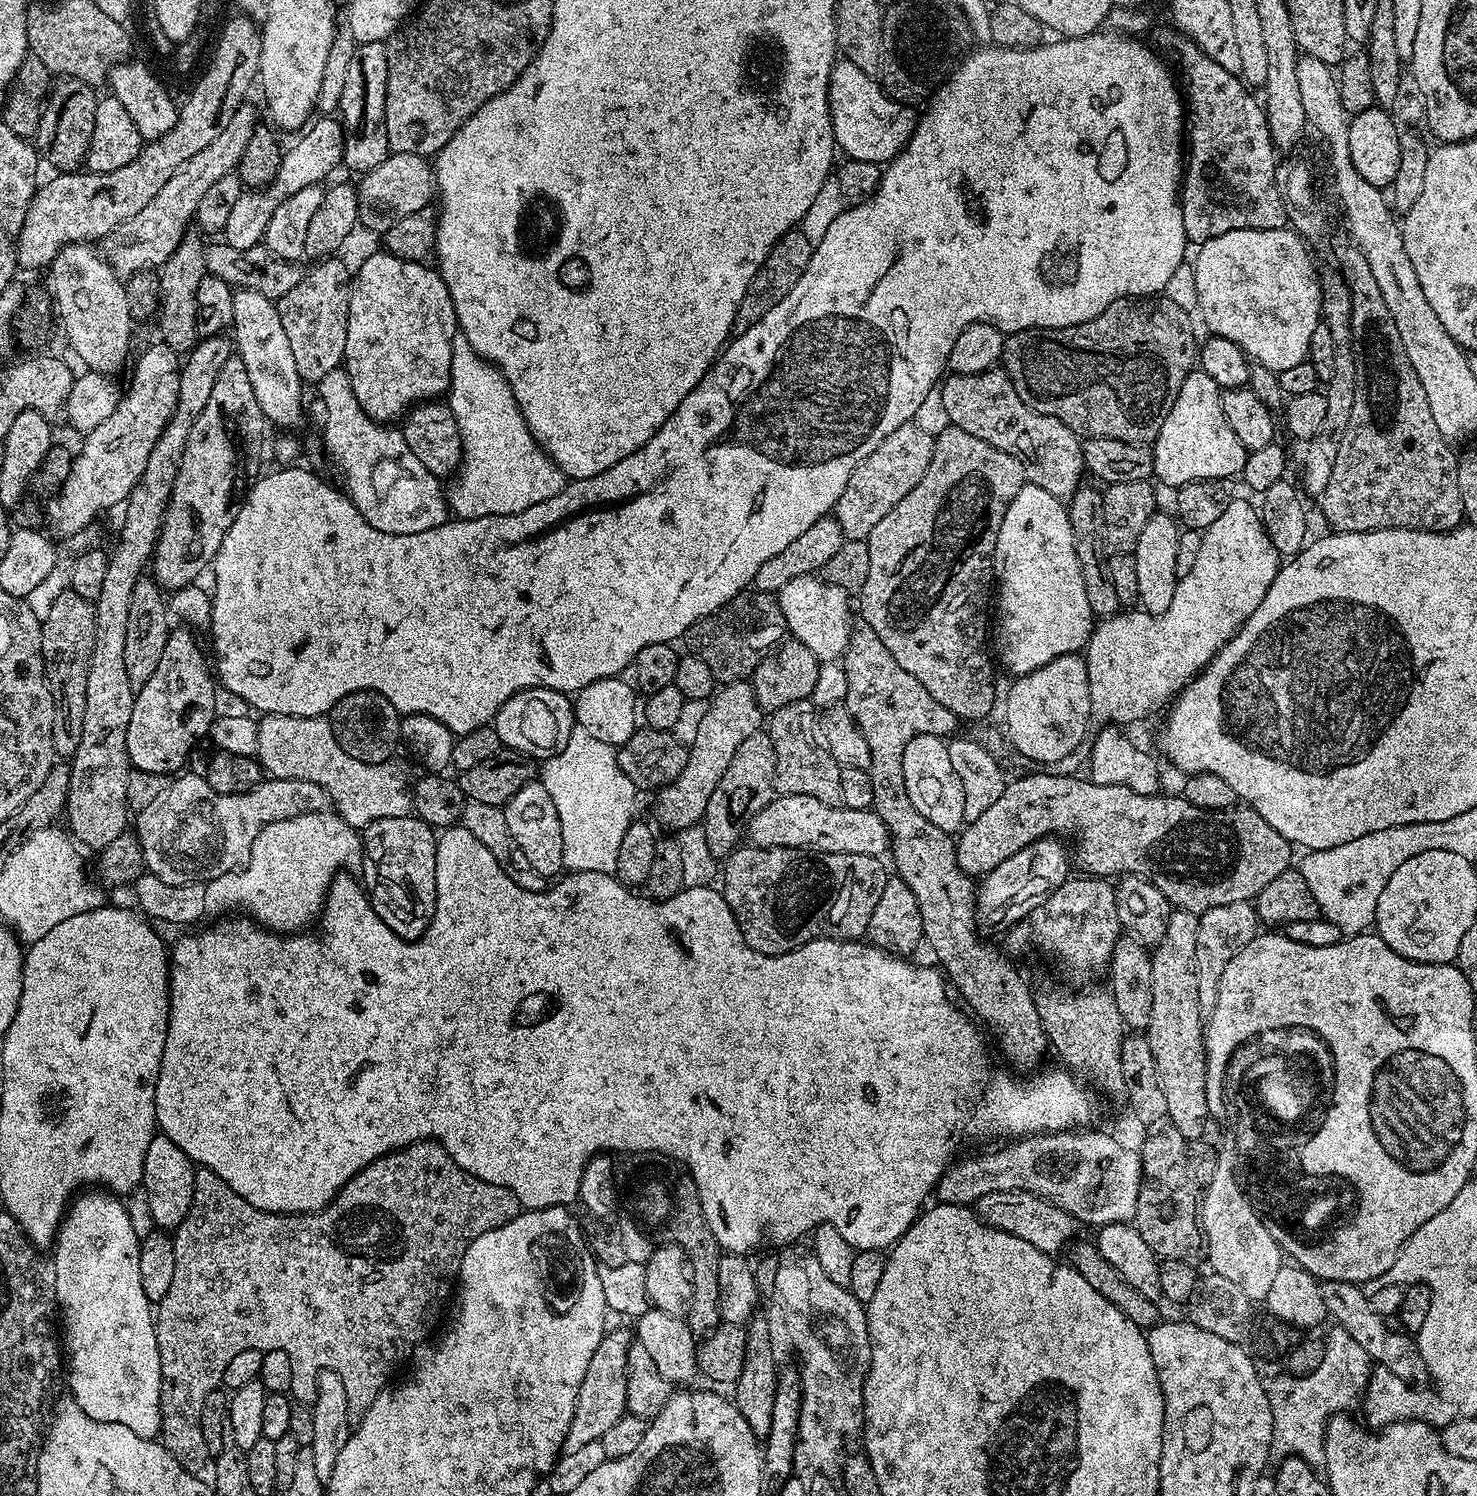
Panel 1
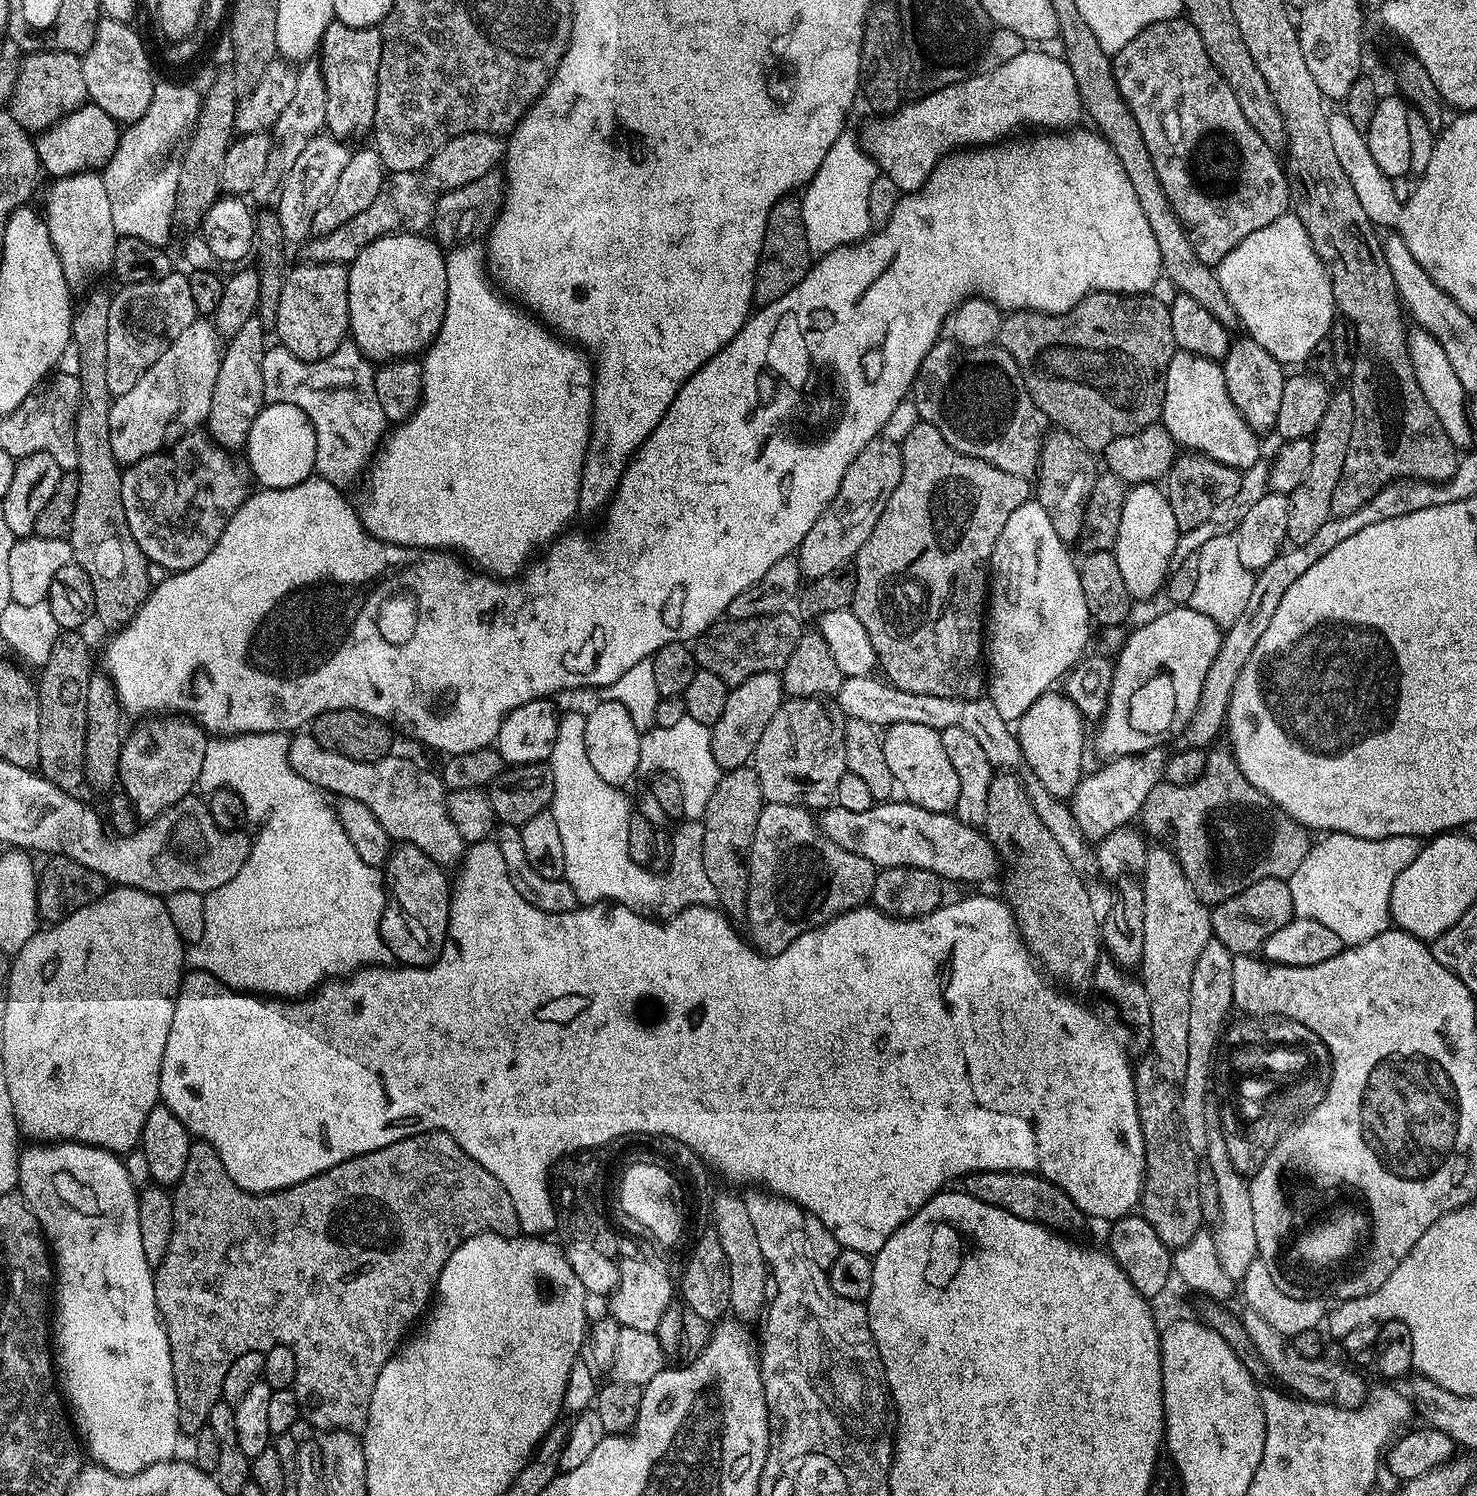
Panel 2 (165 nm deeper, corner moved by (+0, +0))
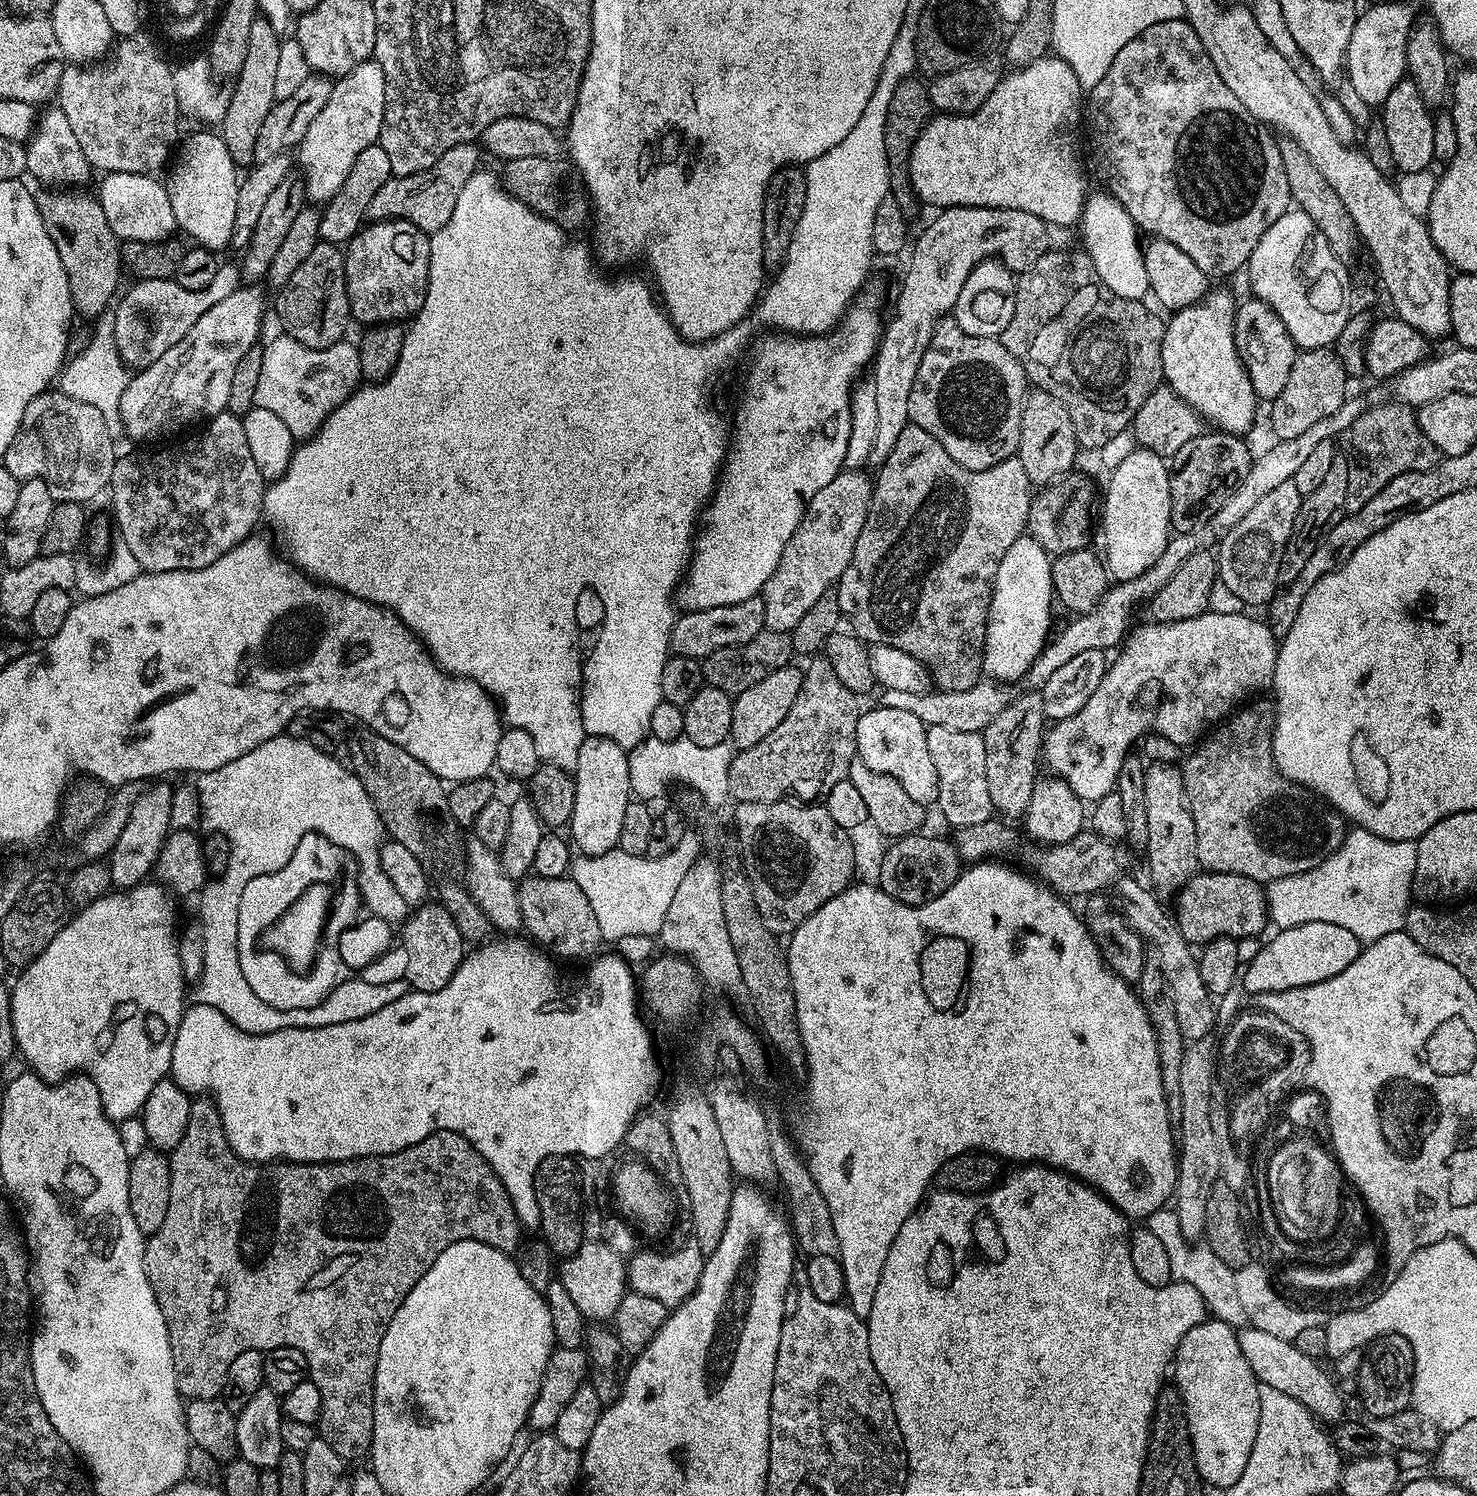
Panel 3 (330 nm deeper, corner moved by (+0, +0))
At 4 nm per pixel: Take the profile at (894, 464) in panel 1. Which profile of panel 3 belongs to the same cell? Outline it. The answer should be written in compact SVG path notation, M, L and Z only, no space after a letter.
M852 466L840 471L833 480L826 482L826 486L822 486L822 490L818 490L818 494L814 494L814 498L810 498L798 530L794 530L790 542L786 542L786 550L782 550L782 558L778 558L774 574L770 574L764 584L765 629L791 633L806 610L810 610L818 598L833 591L846 570L872 505L873 477L860 470Z

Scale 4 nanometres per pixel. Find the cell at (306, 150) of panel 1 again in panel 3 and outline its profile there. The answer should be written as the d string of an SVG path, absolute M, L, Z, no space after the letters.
M216 130L185 135L182 147L171 165L172 177L166 180L170 207L174 210L177 229L192 239L199 247L221 250L231 245L234 220L241 181L236 176L238 165L230 158L230 150L223 136Z

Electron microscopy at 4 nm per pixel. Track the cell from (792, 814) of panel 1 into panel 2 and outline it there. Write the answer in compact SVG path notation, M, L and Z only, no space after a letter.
M877 802L870 810L846 810L839 806L829 806L819 813L818 827L826 838L830 838L830 842L842 846L842 850L850 850L850 854L866 858L877 870L898 866L930 870L945 882L957 880L960 884L980 884L991 876L1001 875L1001 857L997 856L995 846L979 827L963 824L952 812L931 812L922 810L922 806L917 804L896 803Z

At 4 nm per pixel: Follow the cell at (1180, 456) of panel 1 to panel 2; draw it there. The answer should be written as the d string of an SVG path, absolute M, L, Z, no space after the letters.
M1179 350L1174 358L1170 358L1170 366L1164 375L1164 405L1160 411L1160 420L1181 449L1199 452L1201 456L1208 456L1237 470L1254 466L1262 459L1261 437L1254 430L1250 430L1250 426L1246 426L1246 418L1242 418L1242 414L1238 414L1238 406L1230 402L1230 394L1226 394L1224 369L1210 358Z

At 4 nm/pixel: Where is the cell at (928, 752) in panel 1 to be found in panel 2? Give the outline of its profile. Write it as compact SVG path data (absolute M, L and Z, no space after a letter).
M898 722L889 726L882 739L886 763L890 765L890 774L894 774L899 791L904 791L903 799L922 806L922 810L952 812L958 802L958 773L942 747L939 731L930 726L917 726L915 722Z

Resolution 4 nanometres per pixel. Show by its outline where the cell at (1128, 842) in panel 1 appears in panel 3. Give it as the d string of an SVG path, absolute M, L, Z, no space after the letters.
M1260 700L1257 704L1250 704L1241 707L1227 723L1220 726L1225 728L1217 727L1195 749L1197 752L1183 761L1184 793L1194 818L1194 830L1198 834L1199 867L1206 872L1242 874L1246 878L1271 882L1314 870L1314 866L1334 854L1344 841L1346 821L1316 793L1281 774L1272 753L1272 727L1276 724L1273 701Z

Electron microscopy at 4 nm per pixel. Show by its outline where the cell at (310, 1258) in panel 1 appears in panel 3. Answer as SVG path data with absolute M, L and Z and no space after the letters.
M196 1098L190 1106L190 1122L186 1122L186 1134L182 1142L178 1142L178 1146L172 1149L168 1161L170 1207L166 1209L162 1226L158 1226L156 1233L147 1237L144 1245L144 1269L166 1322L174 1358L176 1385L181 1397L185 1401L219 1397L230 1364L238 1354L245 1353L246 1350L262 1353L272 1352L275 1348L302 1350L306 1357L308 1378L314 1382L314 1386L318 1386L318 1394L322 1394L322 1410L318 1421L319 1439L330 1442L331 1448L345 1462L360 1460L363 1456L365 1459L372 1451L374 1378L378 1366L378 1350L382 1346L386 1326L390 1326L390 1318L398 1314L398 1306L402 1306L406 1294L414 1290L418 1278L422 1278L422 1274L426 1274L426 1270L434 1266L434 1258L438 1258L438 1254L442 1254L446 1246L454 1246L454 1242L477 1240L486 1246L494 1246L494 1250L512 1254L519 1248L522 1239L518 1214L510 1202L510 1194L506 1194L506 1186L502 1186L498 1174L494 1174L486 1158L482 1158L482 1154L478 1154L478 1150L474 1150L474 1146L470 1146L470 1142L466 1142L462 1134L450 1130L431 1132L426 1138L422 1138L422 1142L414 1142L414 1146L406 1146L402 1150L381 1156L359 1156L353 1160L335 1160L332 1164L253 1164L241 1158L230 1146L216 1104L207 1098Z

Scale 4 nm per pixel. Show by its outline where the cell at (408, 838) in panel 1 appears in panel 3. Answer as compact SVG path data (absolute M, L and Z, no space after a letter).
M425 902L403 921L403 928L402 945L410 961L407 963L404 976L407 987L418 992L442 990L442 986L446 986L446 982L454 978L458 966L466 955L466 941L462 938L462 934L458 934L454 918L450 918L443 904Z

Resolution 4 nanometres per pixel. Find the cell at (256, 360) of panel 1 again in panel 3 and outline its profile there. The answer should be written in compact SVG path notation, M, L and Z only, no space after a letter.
M110 172L103 177L98 191L102 214L110 222L110 230L121 242L137 240L138 242L158 242L167 240L177 231L174 210L170 207L167 187L156 181L155 175L122 174Z

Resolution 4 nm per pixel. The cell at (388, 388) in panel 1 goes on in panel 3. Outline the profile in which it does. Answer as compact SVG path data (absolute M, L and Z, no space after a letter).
M382 220L361 228L344 252L351 319L363 326L411 321L426 298L431 245L429 233L405 220Z

